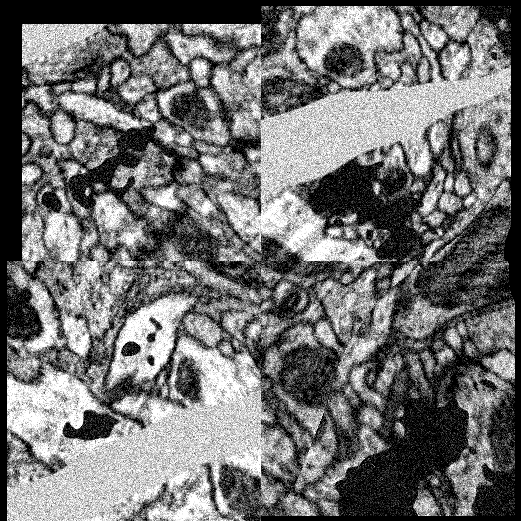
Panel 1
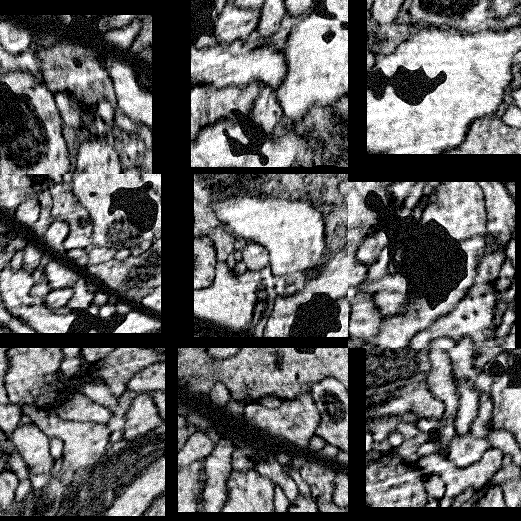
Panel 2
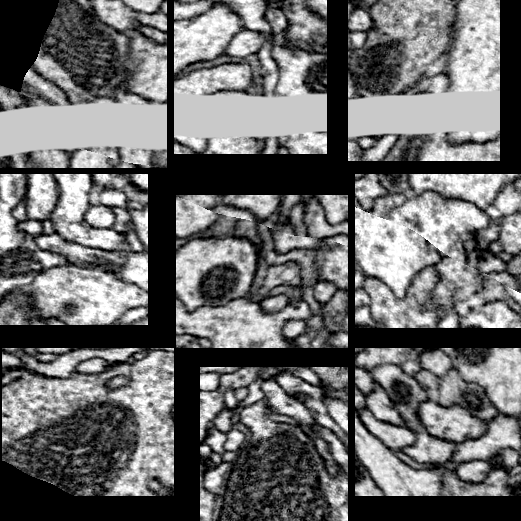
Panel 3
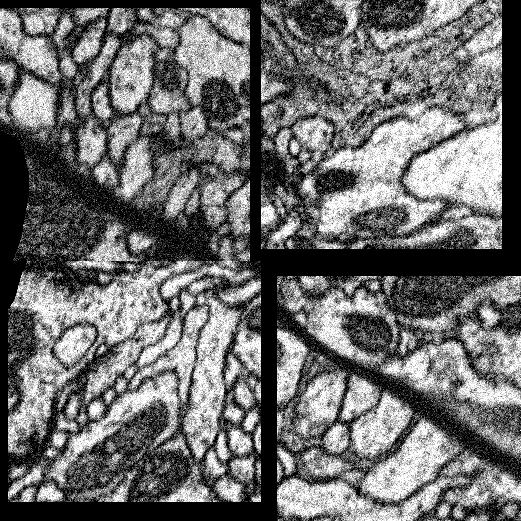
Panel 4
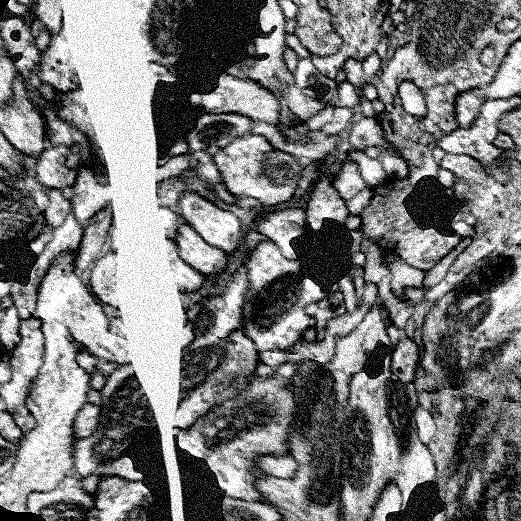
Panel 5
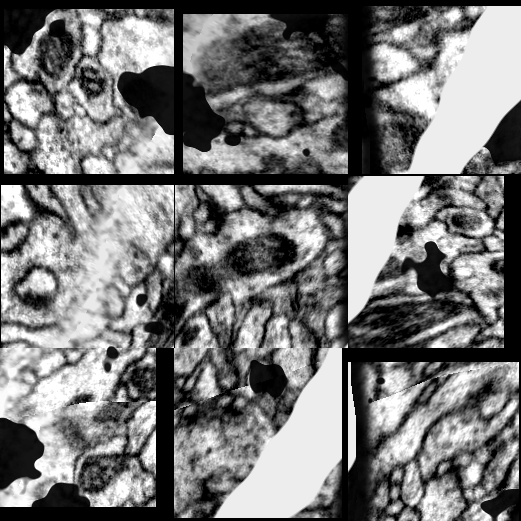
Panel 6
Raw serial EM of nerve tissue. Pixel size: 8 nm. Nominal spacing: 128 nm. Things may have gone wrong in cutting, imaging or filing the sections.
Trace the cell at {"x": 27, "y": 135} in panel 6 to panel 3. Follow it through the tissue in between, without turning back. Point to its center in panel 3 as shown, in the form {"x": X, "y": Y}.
{"x": 363, "y": 379}

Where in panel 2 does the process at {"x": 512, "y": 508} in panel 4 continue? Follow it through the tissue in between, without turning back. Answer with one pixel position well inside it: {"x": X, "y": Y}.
{"x": 132, "y": 357}

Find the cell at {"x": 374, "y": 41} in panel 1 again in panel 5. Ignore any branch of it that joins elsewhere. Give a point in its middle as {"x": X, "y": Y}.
{"x": 493, "y": 296}

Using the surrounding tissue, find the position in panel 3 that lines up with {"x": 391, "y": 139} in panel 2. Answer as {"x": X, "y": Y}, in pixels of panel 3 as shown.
{"x": 445, "y": 59}

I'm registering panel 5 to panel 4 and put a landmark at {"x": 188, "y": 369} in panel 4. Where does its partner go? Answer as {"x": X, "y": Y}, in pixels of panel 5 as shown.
{"x": 267, "y": 88}

